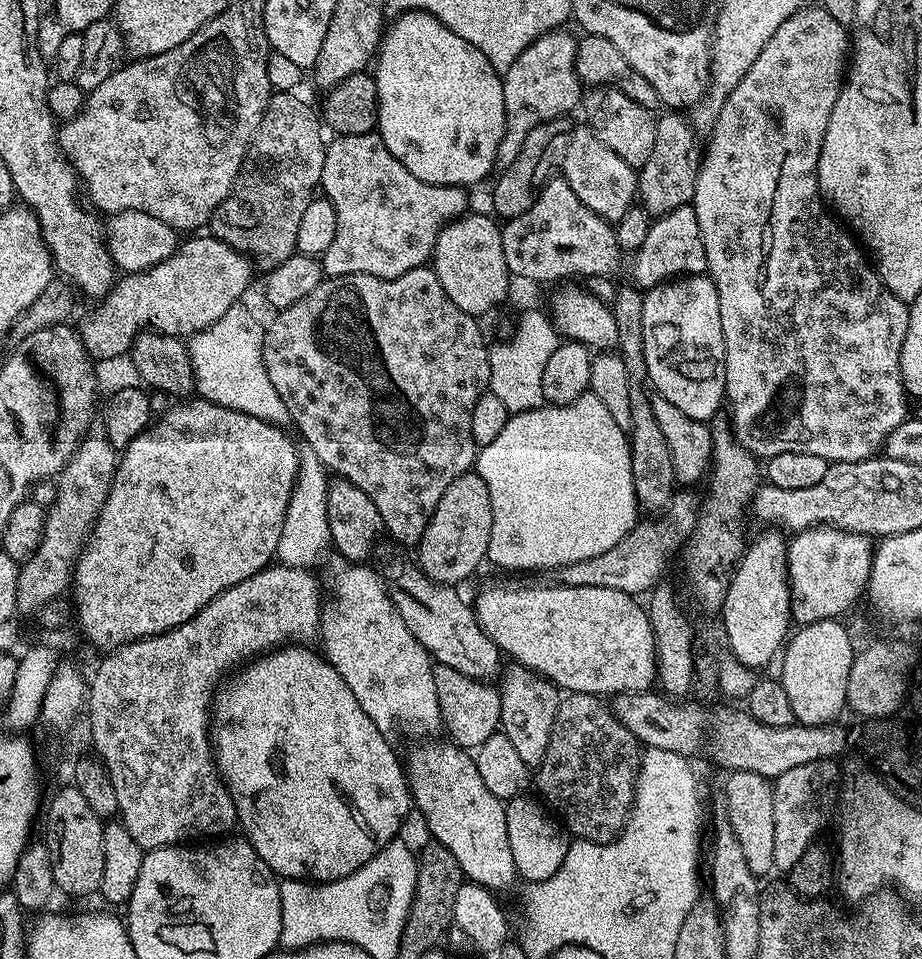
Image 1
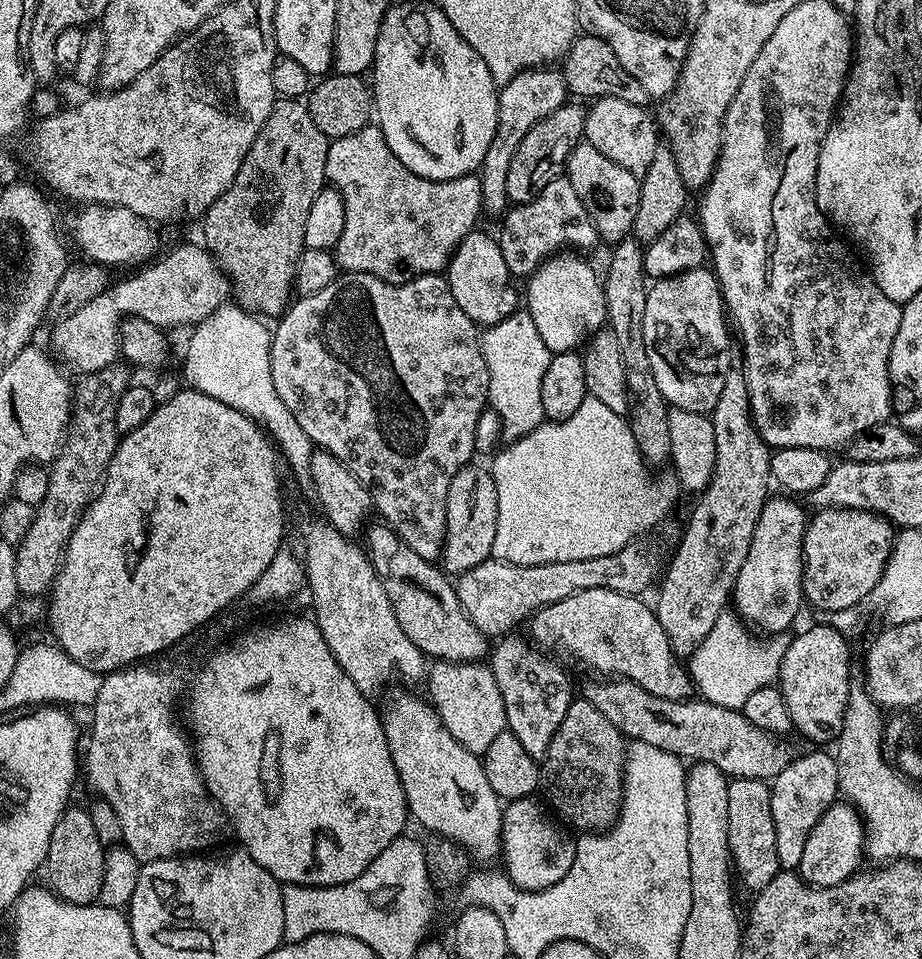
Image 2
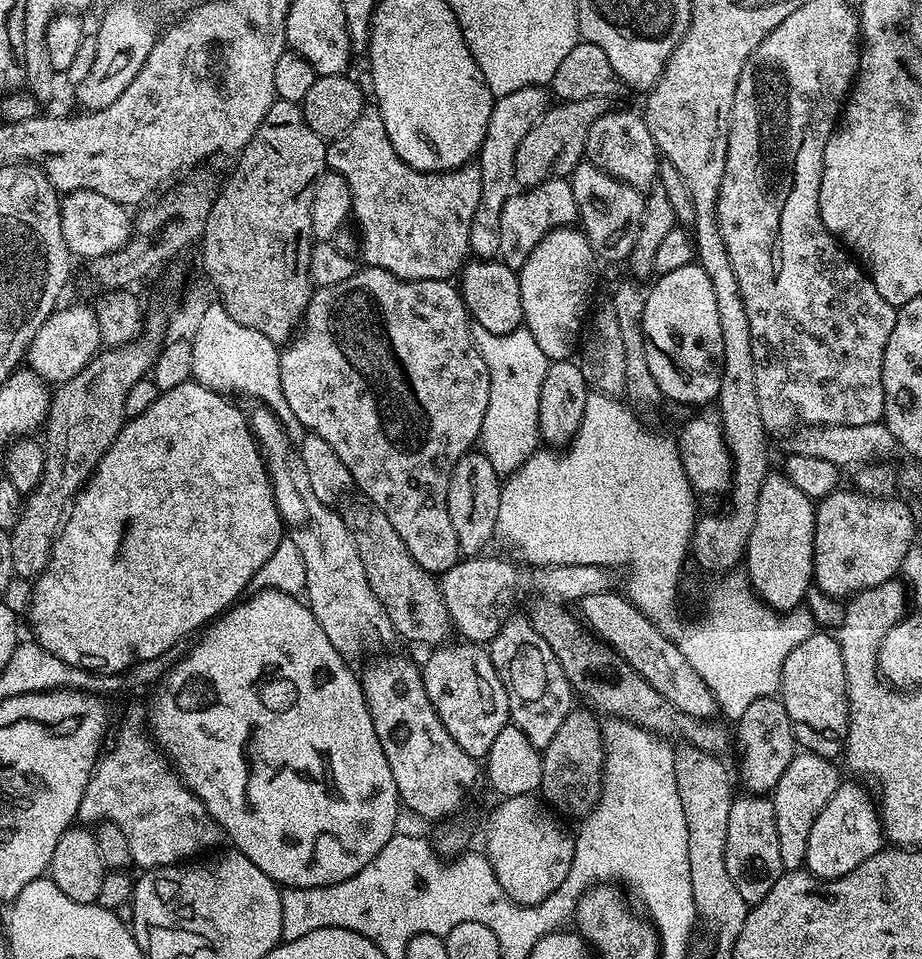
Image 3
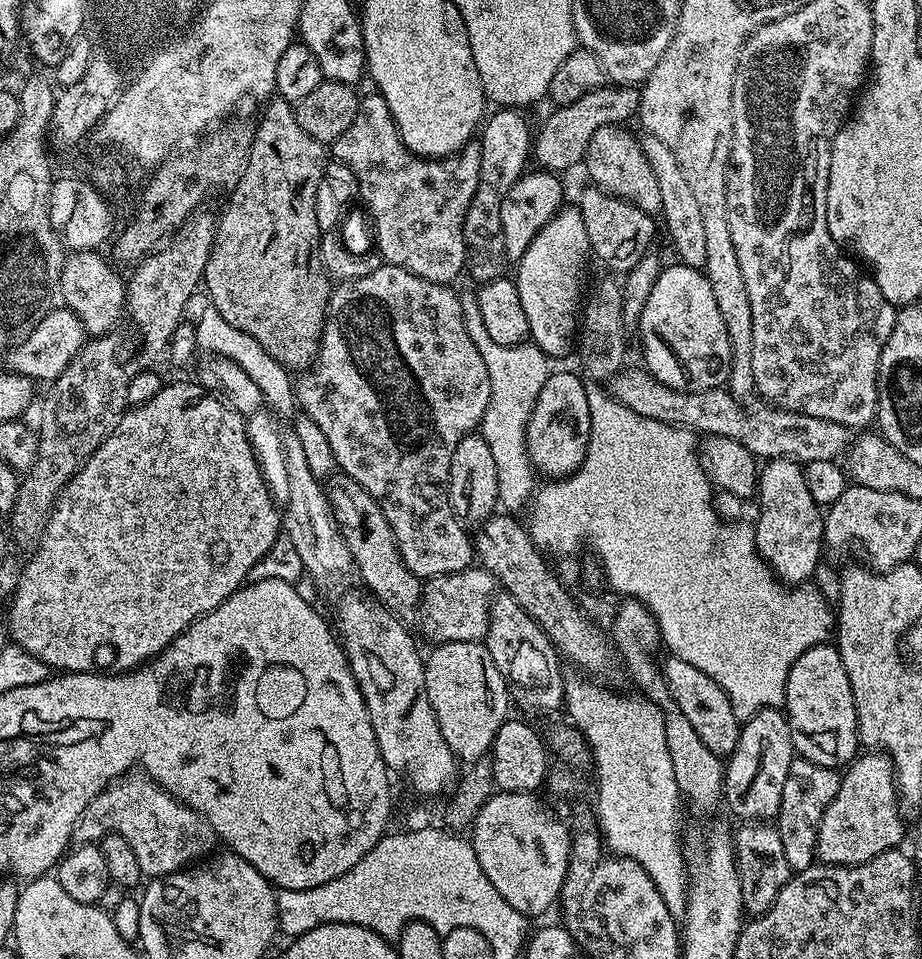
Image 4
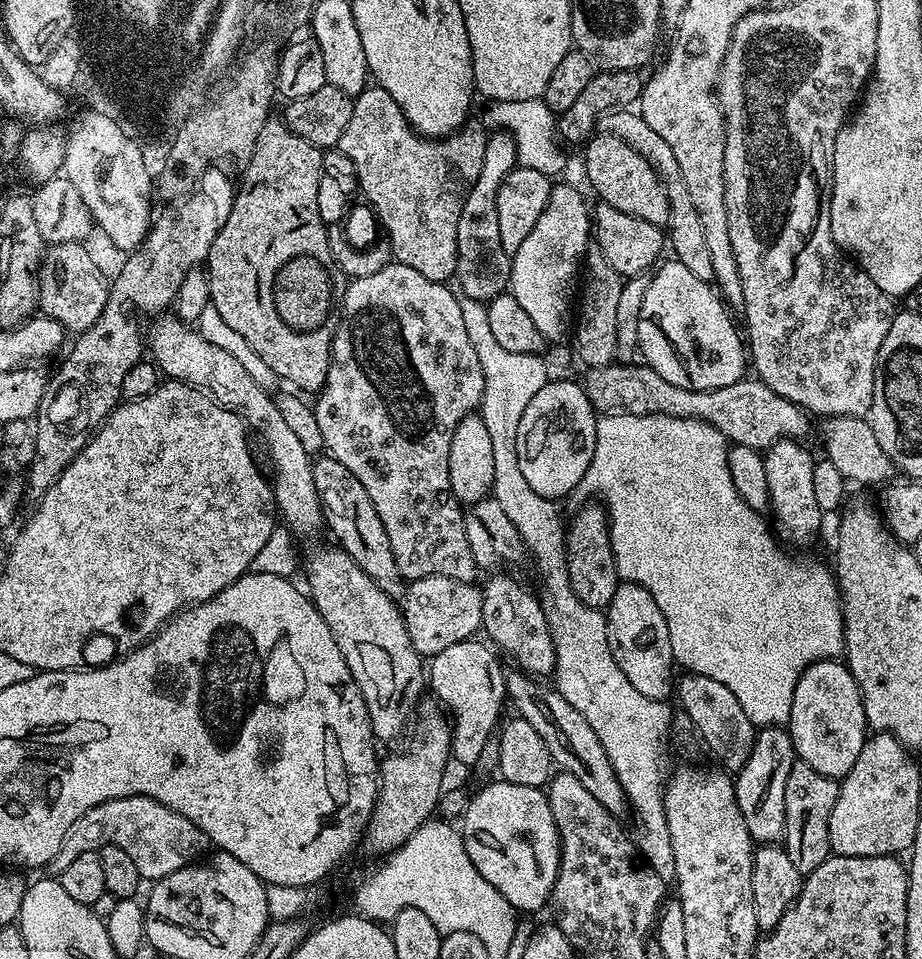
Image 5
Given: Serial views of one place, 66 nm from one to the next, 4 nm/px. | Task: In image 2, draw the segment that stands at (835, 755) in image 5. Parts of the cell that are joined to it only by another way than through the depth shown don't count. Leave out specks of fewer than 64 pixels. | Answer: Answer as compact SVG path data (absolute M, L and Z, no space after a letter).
M813 623L812 628L808 628L805 632L800 632L795 637L794 635L789 639L788 649L786 654L782 658L780 663L780 678L778 681L778 687L782 698L786 698L786 710L790 710L790 718L792 719L792 727L798 733L801 732L808 740L813 740L813 745L816 746L828 746L835 742L840 737L840 731L842 730L842 722L844 721L844 711L848 705L848 683L854 679L854 672L852 672L852 652L848 649L850 644L849 637L844 636L838 630L834 630L830 626L825 624Z

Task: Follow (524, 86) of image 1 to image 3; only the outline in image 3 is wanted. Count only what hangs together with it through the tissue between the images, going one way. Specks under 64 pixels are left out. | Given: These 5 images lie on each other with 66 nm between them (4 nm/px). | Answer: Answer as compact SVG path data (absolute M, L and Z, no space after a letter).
M526 86L522 90L514 90L514 94L495 97L490 122L486 126L486 138L482 138L478 153L482 174L482 198L478 198L478 210L474 210L474 222L470 222L468 247L473 257L482 260L499 257L502 206L506 206L506 202L514 195L516 184L514 154L518 154L518 146L522 138L526 138L530 126L534 126L534 122L538 122L549 107L549 93L540 86Z

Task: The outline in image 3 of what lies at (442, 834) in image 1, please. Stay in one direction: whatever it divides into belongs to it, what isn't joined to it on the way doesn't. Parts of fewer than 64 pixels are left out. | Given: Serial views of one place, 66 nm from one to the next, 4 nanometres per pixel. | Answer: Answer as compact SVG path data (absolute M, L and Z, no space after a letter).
M379 656L372 658L377 660L369 659L363 665L365 668L364 672L362 671L362 683L366 706L374 722L374 734L378 734L378 742L382 742L382 754L386 754L386 762L390 762L390 774L394 774L394 786L400 792L400 803L407 811L409 808L414 815L421 816L424 820L447 820L463 809L460 807L467 802L476 779L479 776L481 779L481 769L480 772L476 769L478 760L466 754L447 733L442 719L427 697L426 686L421 676L421 665L407 660L404 656Z

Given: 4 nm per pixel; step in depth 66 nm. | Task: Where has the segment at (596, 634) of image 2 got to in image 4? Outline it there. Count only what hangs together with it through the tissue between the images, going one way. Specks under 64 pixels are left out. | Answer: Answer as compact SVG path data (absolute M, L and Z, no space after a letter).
M669 655L667 659L668 661L663 661L662 673L670 694L673 695L674 701L678 702L678 710L686 714L686 719L689 720L690 726L694 726L698 738L702 738L702 742L706 742L707 748L714 750L716 756L731 756L734 748L738 746L742 721L734 714L734 706L726 690L722 690L722 686L718 686L714 678L702 674L702 670L694 670L690 662L682 662L682 658L673 655Z

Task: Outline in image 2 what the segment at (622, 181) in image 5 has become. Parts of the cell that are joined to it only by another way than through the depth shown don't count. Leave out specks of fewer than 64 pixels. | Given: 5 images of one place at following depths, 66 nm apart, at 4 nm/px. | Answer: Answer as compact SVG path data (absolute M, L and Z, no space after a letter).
M609 96L593 99L591 104L592 109L589 107L584 114L586 118L584 140L586 143L594 146L594 150L602 150L602 154L606 154L606 158L610 158L610 162L618 162L618 166L622 166L622 170L630 170L630 174L643 176L646 170L650 170L650 162L654 162L654 154L662 144L653 113L651 116L648 108L634 106L631 102L622 102L622 98L610 98Z

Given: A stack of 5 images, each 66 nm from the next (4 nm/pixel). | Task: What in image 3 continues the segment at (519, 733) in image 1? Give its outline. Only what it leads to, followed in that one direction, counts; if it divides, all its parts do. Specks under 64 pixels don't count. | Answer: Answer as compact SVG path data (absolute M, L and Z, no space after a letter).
M512 616L501 623L498 634L486 649L509 698L510 723L522 730L535 748L542 750L550 746L562 722L574 711L574 691L546 638L534 630L531 619Z

